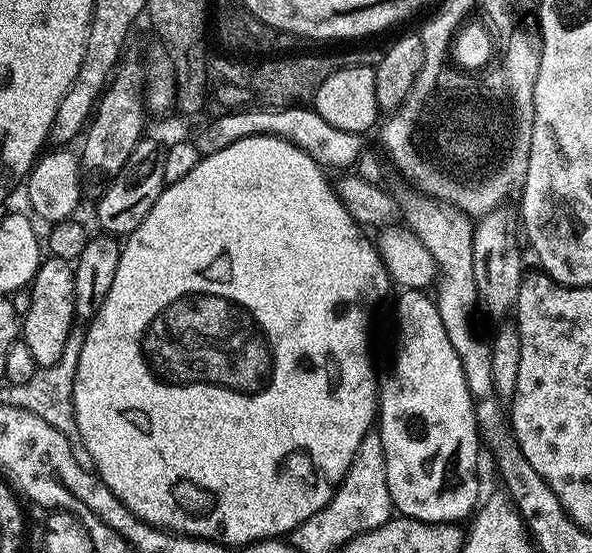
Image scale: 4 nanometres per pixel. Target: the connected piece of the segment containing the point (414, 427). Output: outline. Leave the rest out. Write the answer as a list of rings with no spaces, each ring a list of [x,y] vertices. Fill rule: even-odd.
[[[402,290],[398,303],[394,306],[394,318],[398,321],[398,347],[394,350],[394,367],[390,370],[390,379],[380,386],[380,417],[376,426],[382,435],[384,444],[384,460],[388,476],[388,492],[393,509],[401,517],[415,518],[421,522],[453,522],[461,523],[461,518],[469,519],[479,505],[478,498],[478,450],[480,454],[480,439],[478,425],[474,415],[474,397],[468,392],[468,384],[464,380],[464,368],[460,368],[460,356],[456,356],[456,348],[452,348],[452,340],[448,340],[448,332],[444,332],[444,324],[440,320],[437,301],[429,298],[429,293],[420,290]]]

